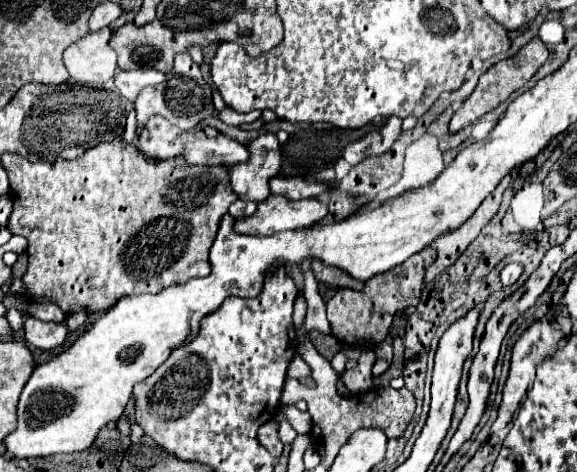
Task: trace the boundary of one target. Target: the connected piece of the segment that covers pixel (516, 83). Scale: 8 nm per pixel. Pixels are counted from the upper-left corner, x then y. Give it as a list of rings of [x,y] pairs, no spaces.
[[[533,38],[529,44],[525,44],[513,58],[505,58],[501,62],[497,62],[495,66],[491,66],[481,78],[479,78],[479,84],[477,88],[473,90],[473,94],[463,102],[463,106],[453,114],[451,118],[451,124],[449,124],[449,132],[455,134],[459,132],[461,128],[473,124],[477,118],[481,118],[483,114],[491,112],[493,108],[497,108],[501,102],[505,102],[515,90],[519,90],[523,84],[527,84],[533,74],[545,64],[549,52],[547,52],[547,46],[539,40],[539,38]]]

